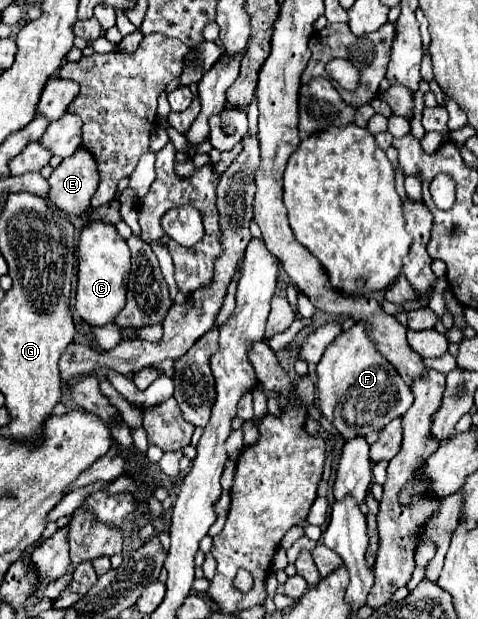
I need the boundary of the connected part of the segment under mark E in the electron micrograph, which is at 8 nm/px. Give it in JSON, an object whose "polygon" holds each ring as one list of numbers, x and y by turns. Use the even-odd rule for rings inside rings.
{"polygon":[[78,149,72,157,64,159,64,161,54,169,54,173,52,173,50,179,48,179,48,185,50,185,50,189,48,189,48,201,50,201,56,209,64,211,66,215,70,215,70,217,80,217,82,213,88,211,88,207,90,207,90,197,94,195,94,191,96,191,96,187,98,187,98,171,96,171,96,161,94,161,94,157,92,157,88,151]]}

